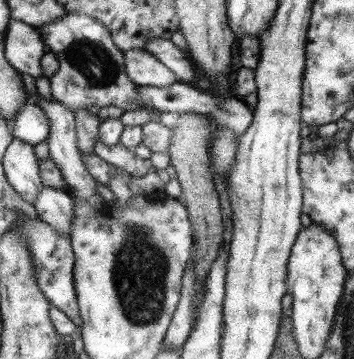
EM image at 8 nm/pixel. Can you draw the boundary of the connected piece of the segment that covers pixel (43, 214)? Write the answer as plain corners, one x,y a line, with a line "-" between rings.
43,186
35,200
34,208
39,218
49,224
58,237
70,237
75,205
67,190

